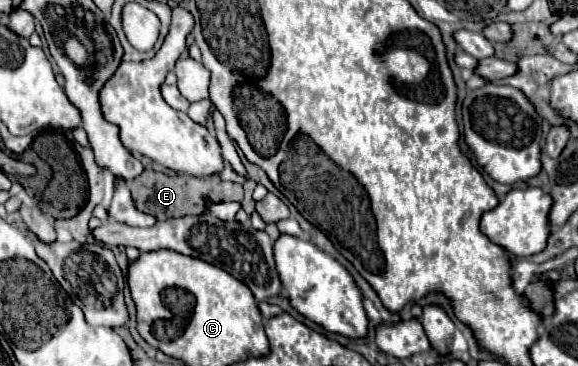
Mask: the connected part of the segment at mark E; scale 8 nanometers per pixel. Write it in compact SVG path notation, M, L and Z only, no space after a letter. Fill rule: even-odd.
M144 170L132 182L130 188L132 188L132 200L134 200L136 208L146 214L156 216L158 220L178 218L178 216L186 216L186 214L204 214L206 196L208 196L208 202L214 202L214 204L230 202L230 200L242 202L242 198L244 198L244 190L240 184L222 182L222 180L214 180L214 178L190 178L184 174L168 176L168 174L154 172L154 170Z

